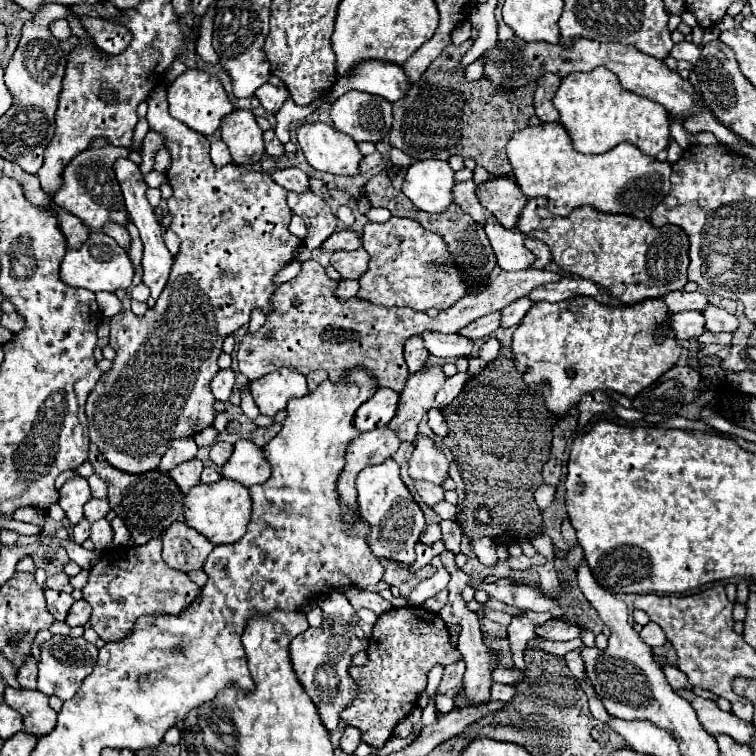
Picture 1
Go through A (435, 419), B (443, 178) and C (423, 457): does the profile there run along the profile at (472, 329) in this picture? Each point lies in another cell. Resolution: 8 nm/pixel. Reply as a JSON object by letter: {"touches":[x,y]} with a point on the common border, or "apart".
{"A":"apart","B":"apart","C":"apart"}

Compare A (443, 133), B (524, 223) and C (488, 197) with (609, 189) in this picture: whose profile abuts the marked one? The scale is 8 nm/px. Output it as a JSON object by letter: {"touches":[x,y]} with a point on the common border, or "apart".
{"A":{"touches":[505,149]},"B":{"touches":[585,206]},"C":{"touches":[518,187]}}

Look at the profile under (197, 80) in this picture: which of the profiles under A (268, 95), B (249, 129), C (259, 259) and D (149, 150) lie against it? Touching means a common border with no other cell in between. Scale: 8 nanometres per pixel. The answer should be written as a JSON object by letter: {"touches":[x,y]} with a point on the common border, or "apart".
{"A":"apart","B":{"touches":[223,118]},"C":{"touches":[178,119]},"D":"apart"}

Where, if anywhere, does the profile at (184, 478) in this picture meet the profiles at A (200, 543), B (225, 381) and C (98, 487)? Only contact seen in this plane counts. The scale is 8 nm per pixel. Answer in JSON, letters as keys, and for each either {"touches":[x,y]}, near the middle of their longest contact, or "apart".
{"A":"apart","B":"apart","C":"apart"}

